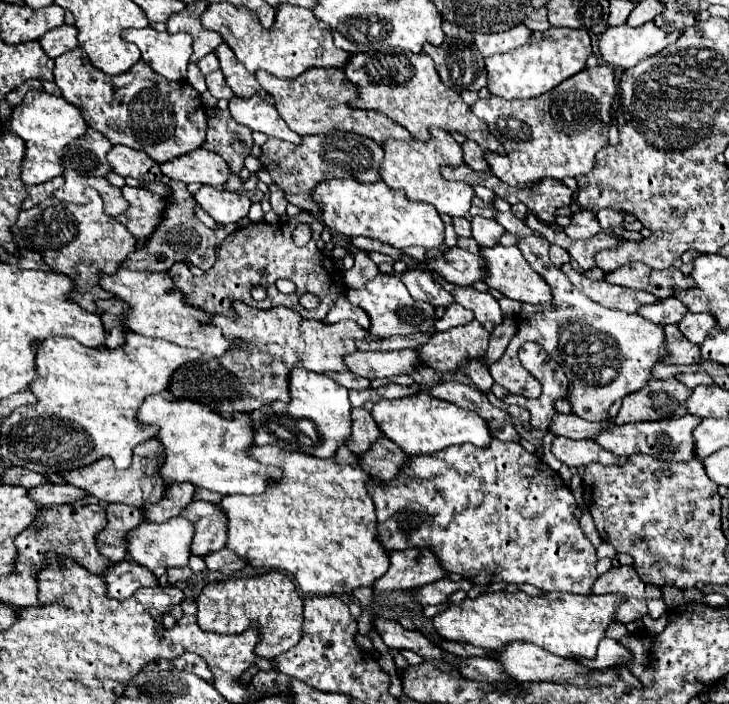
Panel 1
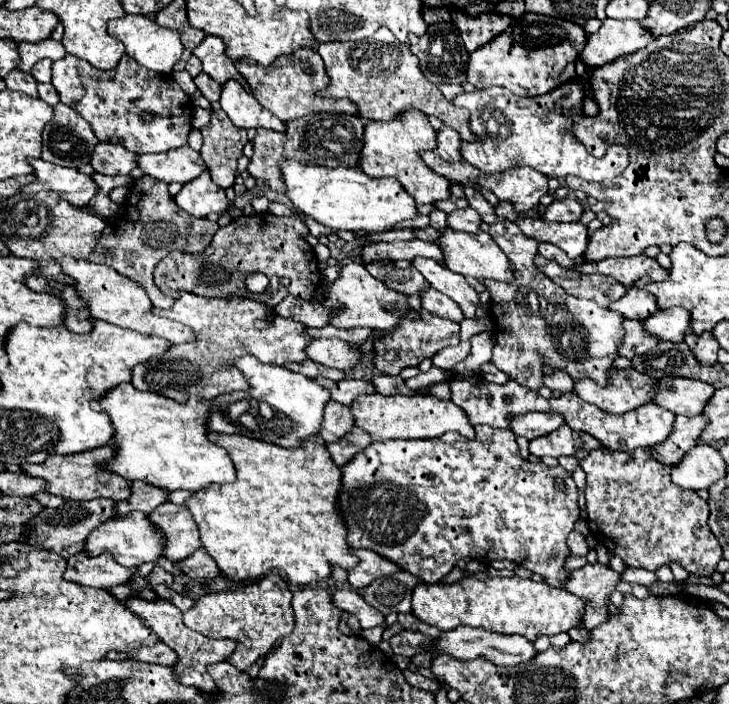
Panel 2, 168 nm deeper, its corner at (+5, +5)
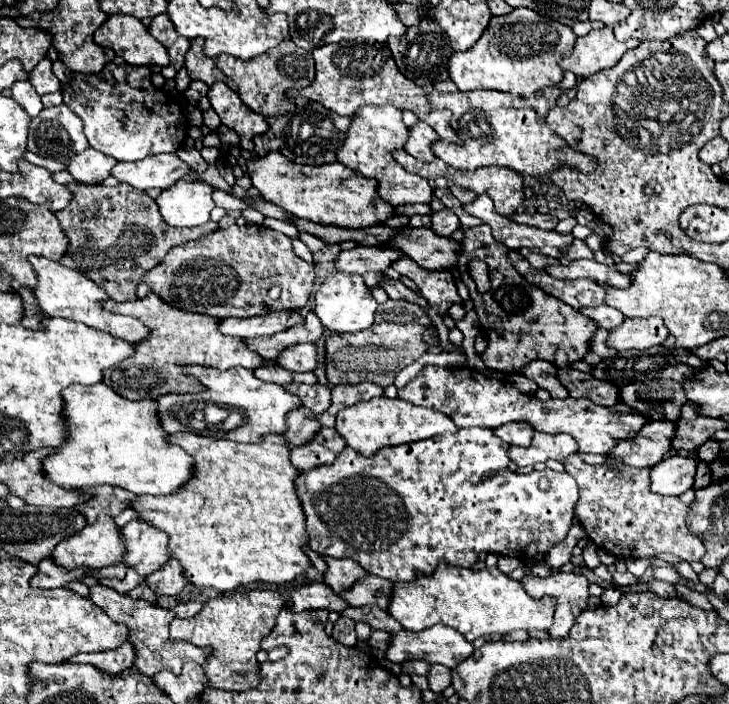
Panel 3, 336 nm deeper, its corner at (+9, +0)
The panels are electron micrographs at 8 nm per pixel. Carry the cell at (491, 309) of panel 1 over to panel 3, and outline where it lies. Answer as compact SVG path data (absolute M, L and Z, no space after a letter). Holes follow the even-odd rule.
M407 256L395 260L391 264L391 268L395 268L401 276L407 276L417 284L423 298L431 304L431 308L429 308L431 320L435 320L435 316L445 314L449 306L463 302L461 296L457 294L455 280L453 280L453 274L449 270L433 270L433 272L429 272L429 270L417 266Z

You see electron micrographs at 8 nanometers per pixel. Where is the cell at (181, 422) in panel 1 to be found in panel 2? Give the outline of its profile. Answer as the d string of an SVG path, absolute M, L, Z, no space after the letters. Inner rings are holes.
M123 383L109 391L109 397L97 403L97 407L109 411L113 419L117 457L107 467L121 477L131 481L141 479L167 491L199 491L213 483L235 481L235 465L229 453L207 439L207 419L211 415L207 403L197 403L197 399L177 403L159 393L139 391L131 383Z

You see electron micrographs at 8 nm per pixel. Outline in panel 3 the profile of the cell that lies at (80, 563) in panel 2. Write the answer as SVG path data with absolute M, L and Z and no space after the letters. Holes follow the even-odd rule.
M41 560L37 568L39 568L37 574L29 582L33 584L33 588L61 588L67 582L79 580L81 576L87 574L85 568L61 568L51 560Z

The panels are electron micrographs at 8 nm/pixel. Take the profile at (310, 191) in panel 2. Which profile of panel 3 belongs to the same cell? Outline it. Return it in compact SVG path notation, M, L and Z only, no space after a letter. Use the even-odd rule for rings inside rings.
M269 152L267 156L255 156L247 160L247 172L259 194L283 210L327 226L341 228L367 228L375 226L389 216L393 216L393 206L385 204L375 192L377 180L361 176L339 162L329 162L321 166L295 164L281 152Z

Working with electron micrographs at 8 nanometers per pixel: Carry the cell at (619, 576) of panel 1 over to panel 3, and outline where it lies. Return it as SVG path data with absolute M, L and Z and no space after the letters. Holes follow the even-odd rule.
M569 572L537 578L527 574L521 578L521 584L525 592L537 600L543 596L553 596L557 600L553 626L547 630L549 638L563 638L571 630L575 616L587 608L589 580L585 576L575 576Z

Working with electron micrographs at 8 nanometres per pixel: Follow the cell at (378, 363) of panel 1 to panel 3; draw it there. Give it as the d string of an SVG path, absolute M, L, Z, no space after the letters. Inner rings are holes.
M293 344L279 352L277 366L289 372L311 372L315 368L315 346L313 344Z

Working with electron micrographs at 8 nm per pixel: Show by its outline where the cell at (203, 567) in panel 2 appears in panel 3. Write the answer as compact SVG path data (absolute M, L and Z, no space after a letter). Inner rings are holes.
M167 560L157 572L145 578L145 584L157 596L177 596L185 588L185 578L181 576L181 566L175 560Z

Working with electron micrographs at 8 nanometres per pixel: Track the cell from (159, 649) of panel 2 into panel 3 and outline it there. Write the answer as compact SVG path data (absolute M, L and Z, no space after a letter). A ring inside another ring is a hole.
M121 644L119 648L113 648L109 652L95 652L95 654L77 654L73 660L69 660L73 664L91 664L101 672L113 674L113 672L121 672L123 668L129 668L133 664L133 646L131 644Z

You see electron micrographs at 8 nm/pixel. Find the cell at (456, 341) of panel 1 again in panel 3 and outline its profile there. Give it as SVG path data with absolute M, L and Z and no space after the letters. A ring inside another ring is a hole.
M387 300L385 304L379 304L373 328L355 334L331 334L325 338L325 376L331 384L373 382L385 388L393 384L395 376L407 364L427 352L427 344L423 342L425 332L437 334L423 308L403 300Z

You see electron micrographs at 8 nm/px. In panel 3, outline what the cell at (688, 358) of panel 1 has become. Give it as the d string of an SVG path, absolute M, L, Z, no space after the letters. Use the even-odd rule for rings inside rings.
M597 330L597 332L593 332L593 336L591 336L591 340L589 340L589 350L587 350L587 356L583 356L583 362L587 362L587 364L597 364L597 362L601 362L603 358L607 358L607 356L615 356L615 352L617 350L613 350L613 348L607 348L607 344L605 344L605 336L607 336L609 332L607 330Z

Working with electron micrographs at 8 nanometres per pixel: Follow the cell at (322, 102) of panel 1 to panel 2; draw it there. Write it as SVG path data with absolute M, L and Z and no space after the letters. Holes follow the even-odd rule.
M303 47L301 51L295 51L293 55L285 55L285 59L277 59L273 67L261 67L259 63L253 63L249 59L241 59L239 63L235 63L235 67L251 85L255 99L285 123L293 119L301 119L303 115L321 113L321 111L359 115L359 107L347 99L333 101L333 99L319 97L319 91L325 91L329 87L329 75L325 71L323 59L317 55L317 49L309 51L307 47Z

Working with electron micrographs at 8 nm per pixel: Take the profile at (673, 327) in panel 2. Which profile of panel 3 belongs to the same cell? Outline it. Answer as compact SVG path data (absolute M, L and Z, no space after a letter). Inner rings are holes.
M657 316L653 318L629 318L623 320L621 326L609 330L607 336L607 346L615 348L615 350L629 350L629 348L637 348L637 350L645 350L651 346L659 346L669 332L665 332L665 324L661 324L661 320L657 320Z

